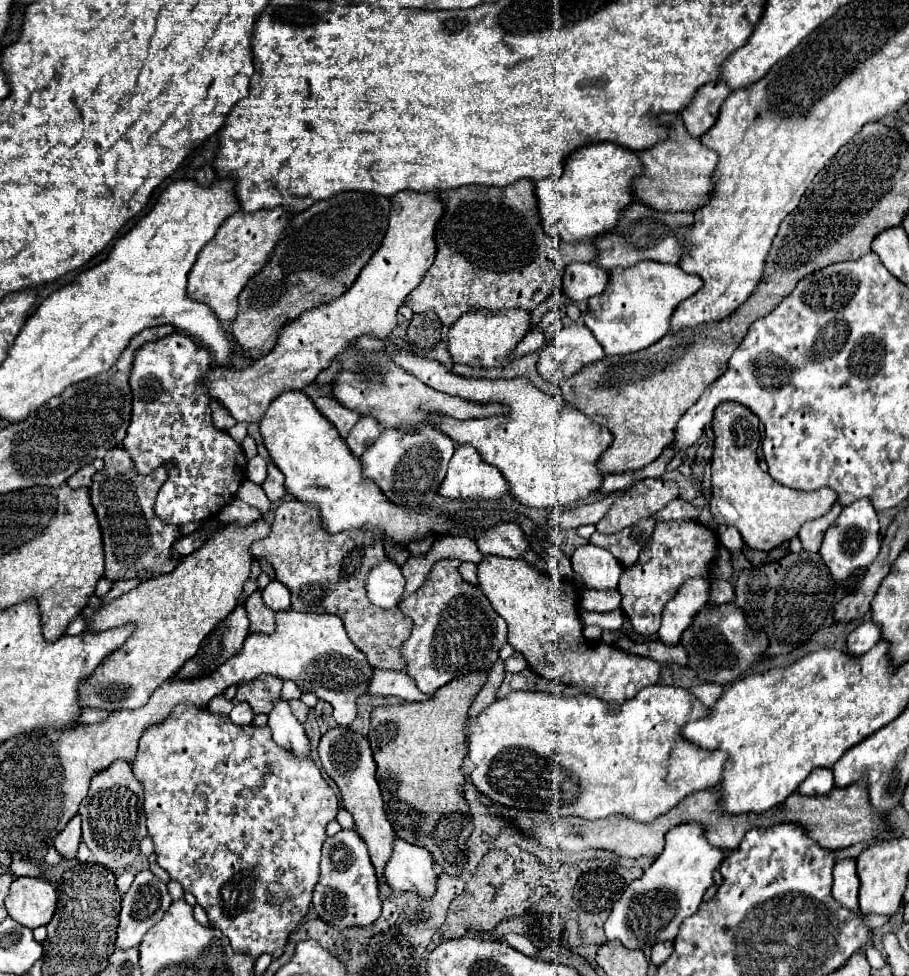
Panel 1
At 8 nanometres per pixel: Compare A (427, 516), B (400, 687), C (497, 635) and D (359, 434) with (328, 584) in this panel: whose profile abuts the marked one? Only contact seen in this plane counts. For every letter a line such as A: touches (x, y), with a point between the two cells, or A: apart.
A: touches (339, 531)
B: touches (389, 669)
C: touches (408, 636)
D: apart

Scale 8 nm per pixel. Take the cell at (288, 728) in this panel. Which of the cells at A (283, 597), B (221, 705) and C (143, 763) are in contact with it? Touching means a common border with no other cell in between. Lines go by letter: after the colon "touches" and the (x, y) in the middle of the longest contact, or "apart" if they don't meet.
A: apart
B: apart
C: touches (282, 746)

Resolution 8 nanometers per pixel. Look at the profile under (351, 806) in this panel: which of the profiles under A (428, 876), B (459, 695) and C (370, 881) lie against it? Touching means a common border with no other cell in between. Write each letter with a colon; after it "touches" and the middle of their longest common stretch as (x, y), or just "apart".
A: touches (386, 864)
B: touches (379, 788)
C: touches (369, 857)

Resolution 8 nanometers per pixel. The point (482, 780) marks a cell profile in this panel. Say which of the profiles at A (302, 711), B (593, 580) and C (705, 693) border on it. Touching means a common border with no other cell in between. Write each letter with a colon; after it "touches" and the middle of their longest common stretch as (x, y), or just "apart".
A: apart
B: apart
C: touches (699, 699)

